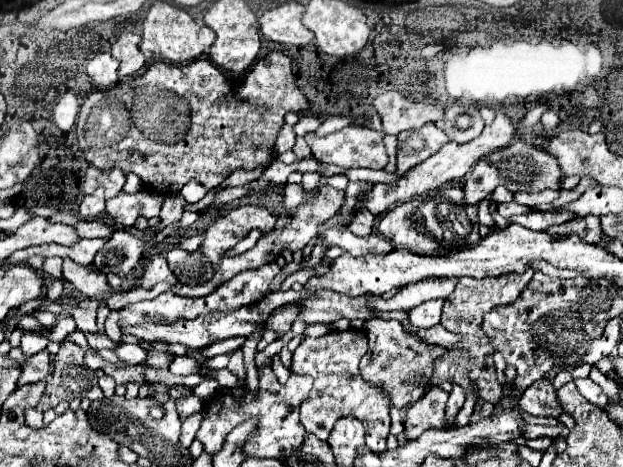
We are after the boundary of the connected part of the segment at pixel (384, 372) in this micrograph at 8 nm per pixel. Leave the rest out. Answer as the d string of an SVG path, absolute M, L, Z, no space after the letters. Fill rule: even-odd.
M368 320L364 322L364 332L368 336L368 352L360 362L362 376L374 386L382 386L390 394L392 406L396 408L404 408L416 402L424 394L426 384L430 382L430 372L434 372L434 360L438 360L442 352L448 352L448 348L430 344L420 336L406 332L398 320Z

